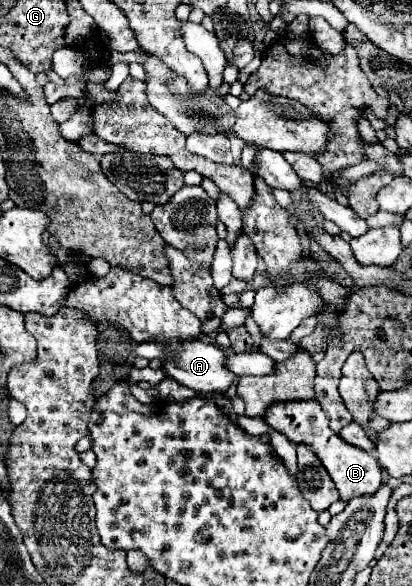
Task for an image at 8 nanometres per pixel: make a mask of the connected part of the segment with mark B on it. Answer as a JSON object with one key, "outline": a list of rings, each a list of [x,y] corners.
{"outline":[[[295,400],[289,404],[273,404],[273,408],[265,412],[263,420],[269,428],[287,436],[291,442],[305,444],[313,450],[313,454],[321,460],[331,480],[335,482],[343,502],[349,502],[355,496],[373,494],[381,486],[383,472],[379,468],[379,462],[361,448],[353,448],[351,444],[341,440],[341,436],[329,428],[329,418],[325,416],[323,408],[317,404],[317,400]]]}

